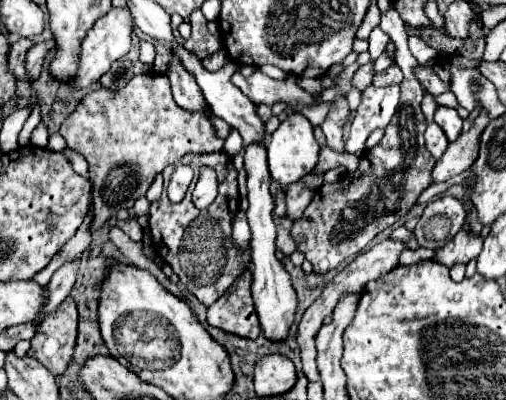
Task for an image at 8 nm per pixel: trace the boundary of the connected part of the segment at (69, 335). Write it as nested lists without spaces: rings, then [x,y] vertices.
[[[68,303],[60,307],[56,313],[48,315],[44,323],[40,323],[32,339],[32,347],[26,355],[42,361],[42,365],[54,377],[62,375],[72,357],[76,329],[78,329],[78,313],[76,307]]]

